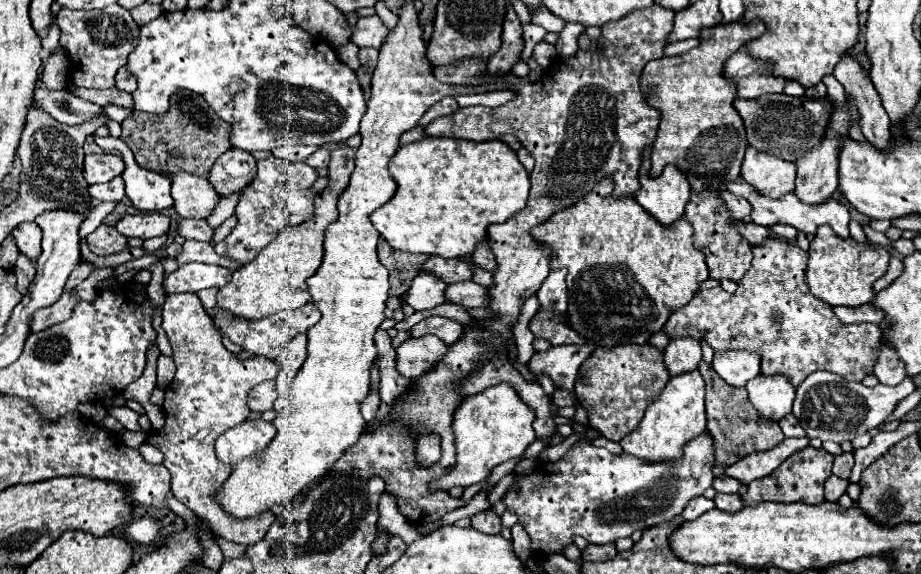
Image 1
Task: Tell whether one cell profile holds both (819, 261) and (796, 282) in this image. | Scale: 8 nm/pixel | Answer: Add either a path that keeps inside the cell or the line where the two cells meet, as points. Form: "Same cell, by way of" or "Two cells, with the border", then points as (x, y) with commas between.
Two cells, with the border (808, 252), (809, 259), (805, 274), (806, 283), (810, 291), (818, 299), (826, 301), (833, 308)

